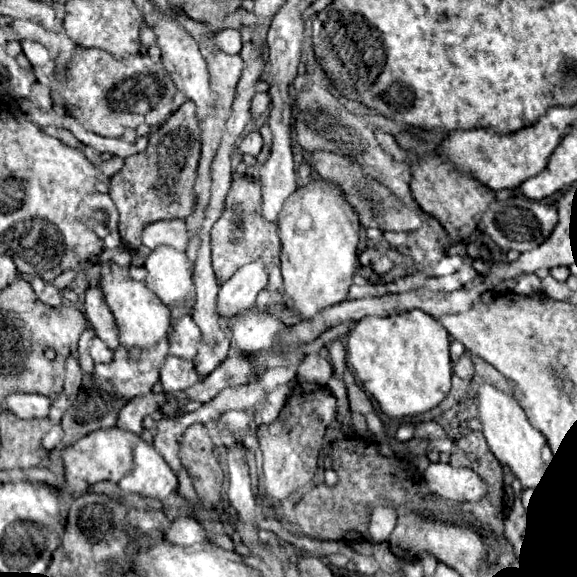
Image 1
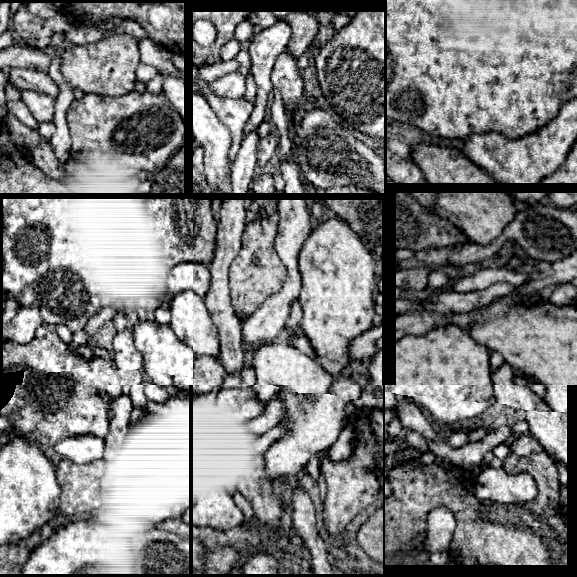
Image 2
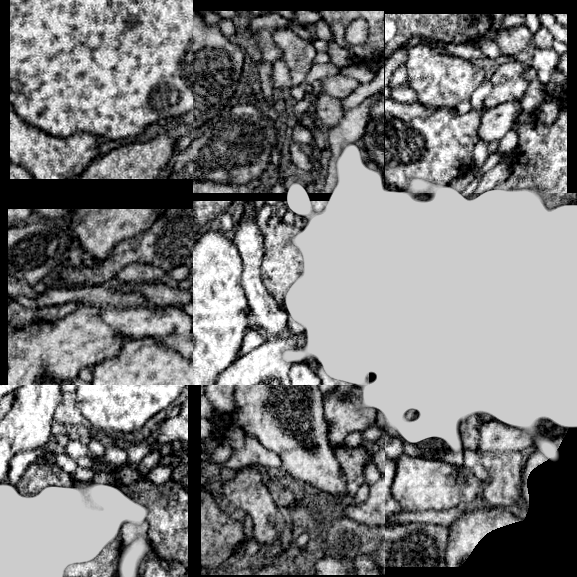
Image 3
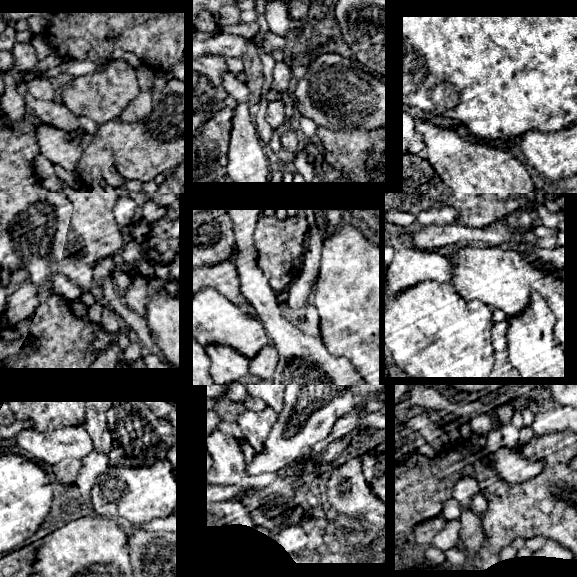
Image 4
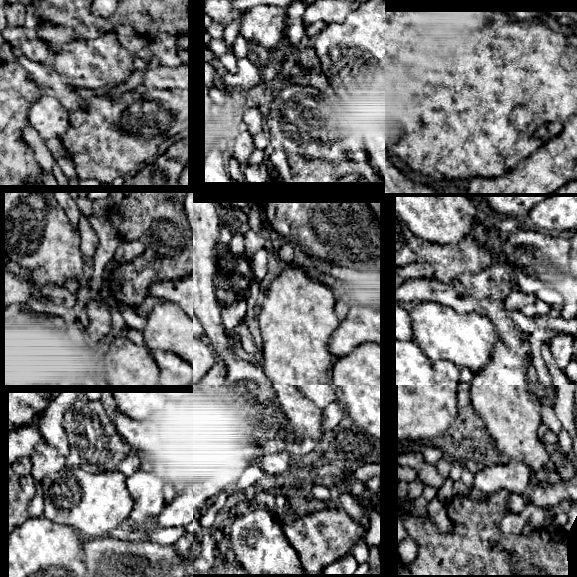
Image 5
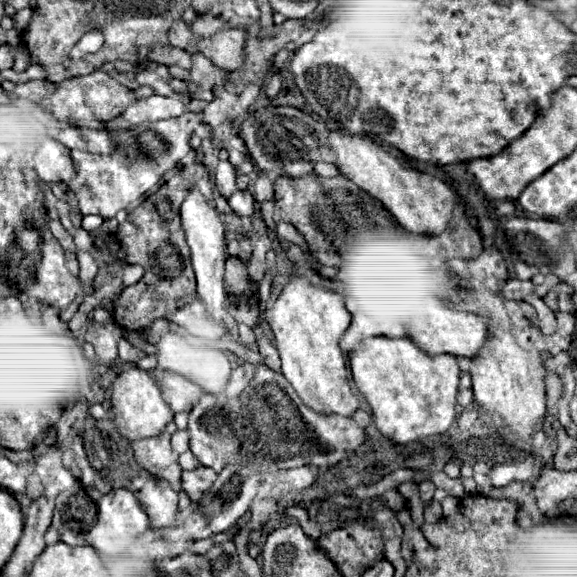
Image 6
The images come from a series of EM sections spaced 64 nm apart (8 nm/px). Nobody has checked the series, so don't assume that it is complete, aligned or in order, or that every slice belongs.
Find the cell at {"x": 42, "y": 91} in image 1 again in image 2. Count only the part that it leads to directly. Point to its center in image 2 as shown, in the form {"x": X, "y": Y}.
{"x": 44, "y": 156}

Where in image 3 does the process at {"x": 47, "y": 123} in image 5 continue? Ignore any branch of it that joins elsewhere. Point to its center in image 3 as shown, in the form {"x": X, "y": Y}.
{"x": 494, "y": 123}

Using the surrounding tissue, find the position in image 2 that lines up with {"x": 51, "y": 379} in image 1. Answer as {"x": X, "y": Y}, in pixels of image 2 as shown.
{"x": 106, "y": 422}

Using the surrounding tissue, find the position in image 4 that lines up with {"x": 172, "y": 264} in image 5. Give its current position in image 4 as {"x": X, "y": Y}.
{"x": 211, "y": 257}

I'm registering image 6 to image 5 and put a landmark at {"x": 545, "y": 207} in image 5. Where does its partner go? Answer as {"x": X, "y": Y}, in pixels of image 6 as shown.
{"x": 533, "y": 191}

